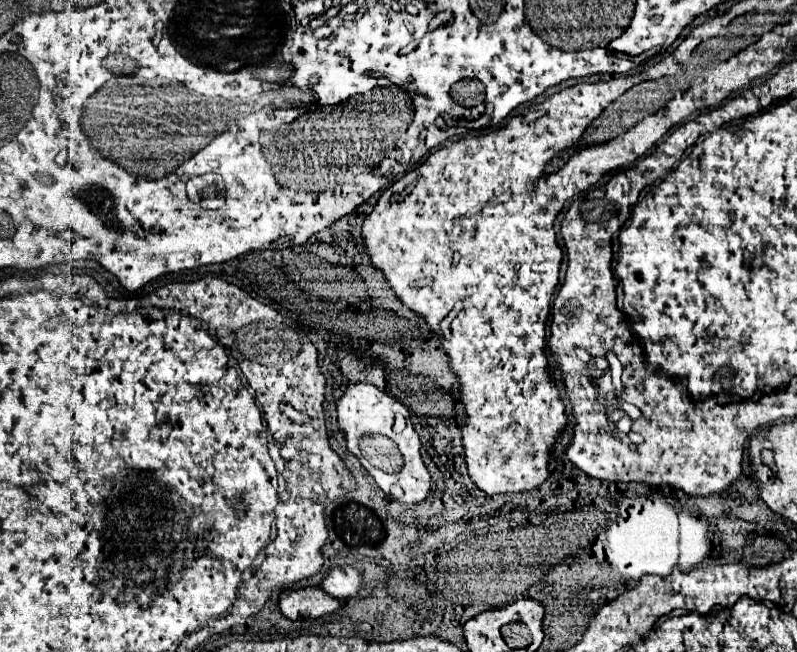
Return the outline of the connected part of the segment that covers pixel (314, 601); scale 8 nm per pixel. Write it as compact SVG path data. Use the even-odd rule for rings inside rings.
M321 587L287 589L279 595L279 609L287 619L317 619L339 609L339 601L323 593Z

